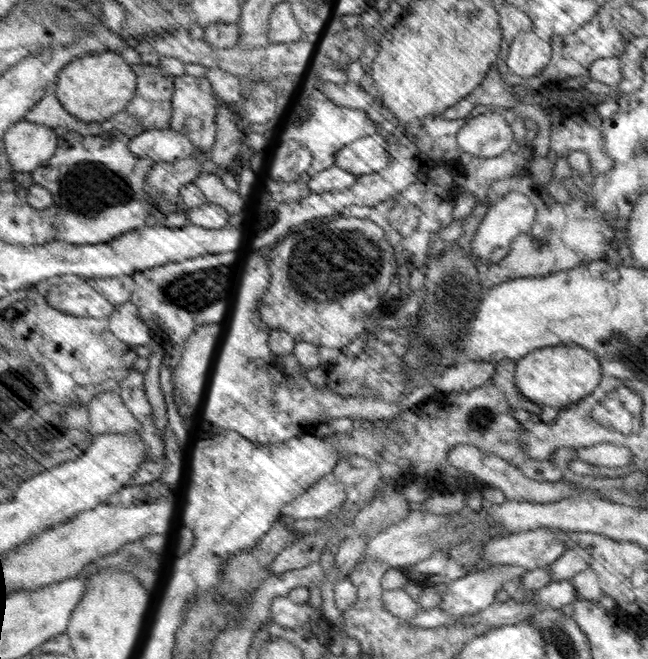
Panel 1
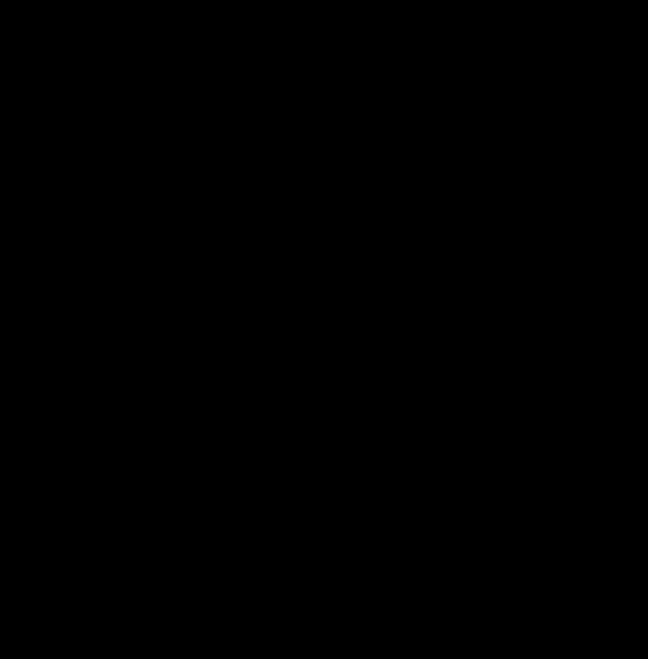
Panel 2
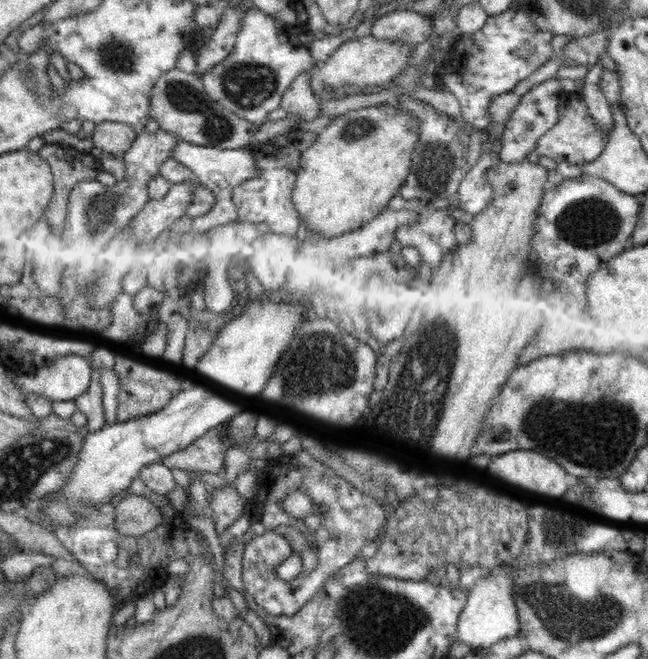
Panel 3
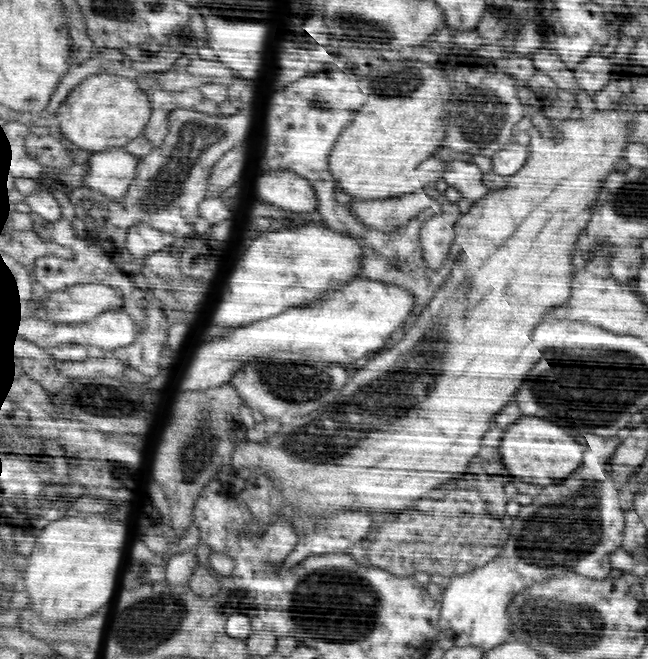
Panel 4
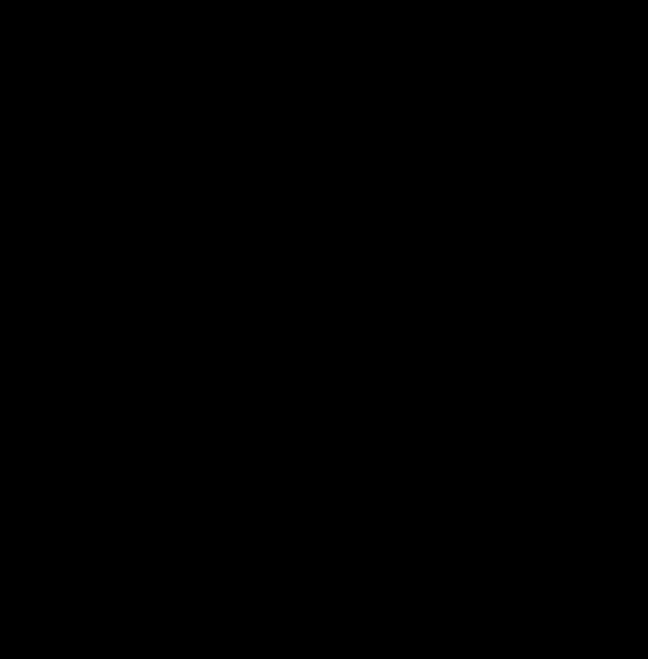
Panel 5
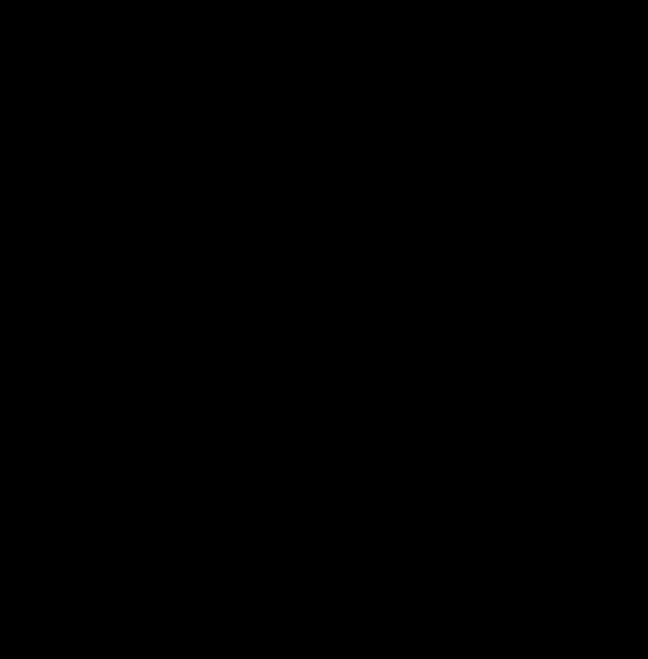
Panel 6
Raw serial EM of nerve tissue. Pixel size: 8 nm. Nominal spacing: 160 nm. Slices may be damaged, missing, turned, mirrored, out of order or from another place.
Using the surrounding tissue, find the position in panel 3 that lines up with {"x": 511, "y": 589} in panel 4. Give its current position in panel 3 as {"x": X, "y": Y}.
{"x": 528, "y": 583}

